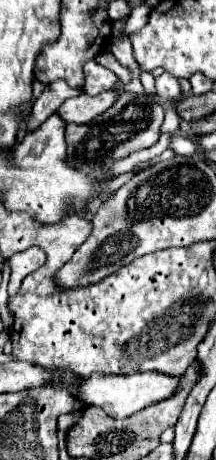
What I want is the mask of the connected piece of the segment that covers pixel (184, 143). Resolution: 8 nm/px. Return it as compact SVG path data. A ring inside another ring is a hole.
M177 134L172 135L170 147L176 155L184 157L194 155L194 151L197 149L196 142L191 141L187 137L177 136Z

